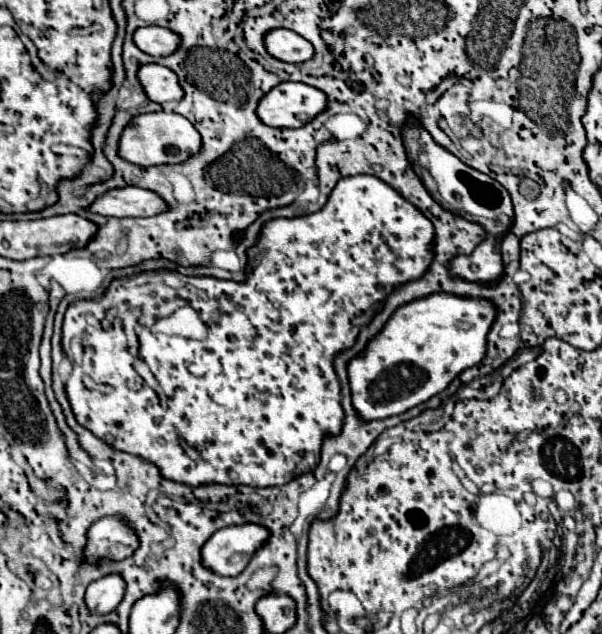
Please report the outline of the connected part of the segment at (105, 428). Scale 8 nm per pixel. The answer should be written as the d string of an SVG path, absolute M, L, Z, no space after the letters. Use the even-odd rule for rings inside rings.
M356 175L356 177L344 177L338 181L338 185L334 187L334 191L330 193L326 205L312 215L304 215L304 217L294 217L294 219L274 219L270 223L264 225L262 229L262 237L258 241L258 245L254 249L250 249L248 257L254 259L252 269L248 273L246 283L234 283L234 281L218 281L212 277L184 277L180 273L174 273L176 279L180 283L172 285L166 279L166 273L156 273L156 283L150 283L148 289L144 291L146 295L124 295L124 291L112 291L110 287L110 295L104 295L98 301L76 301L74 305L68 307L66 315L64 315L64 327L62 327L62 347L66 357L72 361L74 371L72 377L66 381L66 393L72 405L72 411L78 419L80 425L84 425L86 429L90 429L96 437L100 437L102 441L106 441L108 445L132 453L132 455L140 455L146 461L152 461L160 467L162 477L178 481L178 483L186 483L186 485L204 485L204 483L224 483L224 485L250 485L250 487L272 487L272 485L284 485L296 477L300 477L302 473L314 471L320 463L320 451L322 451L322 443L328 435L340 435L342 425L344 425L344 409L342 409L342 389L340 389L340 381L338 375L334 371L334 357L336 353L342 353L346 349L350 349L360 333L360 327L354 325L354 317L358 317L360 313L368 311L370 307L382 303L388 293L392 293L396 287L408 283L408 281L416 281L420 279L420 275L424 275L424 271L428 271L430 263L432 263L432 243L436 243L436 235L434 235L434 227L430 223L430 219L424 217L424 213L418 207L412 207L412 203L408 203L394 187L388 187L388 183L384 183L382 179L376 179L374 175ZM156 291L156 297L152 297L150 293ZM198 291L204 291L206 297L200 297ZM130 303L142 305L144 315L142 315L142 323L140 323L140 331L138 331L138 341L140 341L140 359L148 365L148 369L152 371L152 375L158 381L158 389L148 387L142 377L134 371L134 355L128 349L126 343L126 333L120 327L120 319L106 319L106 309L114 307L118 311L128 311ZM182 307L192 307L202 315L202 321L206 325L210 325L210 335L206 339L180 339L180 337L166 337L166 335L152 335L152 325L156 323L156 319L160 317L168 317L168 313L182 309ZM86 315L94 315L102 327L92 327L86 321ZM74 337L82 337L82 359L74 359L70 353L70 343ZM186 447L192 447L198 453L198 459L192 459L186 453Z

